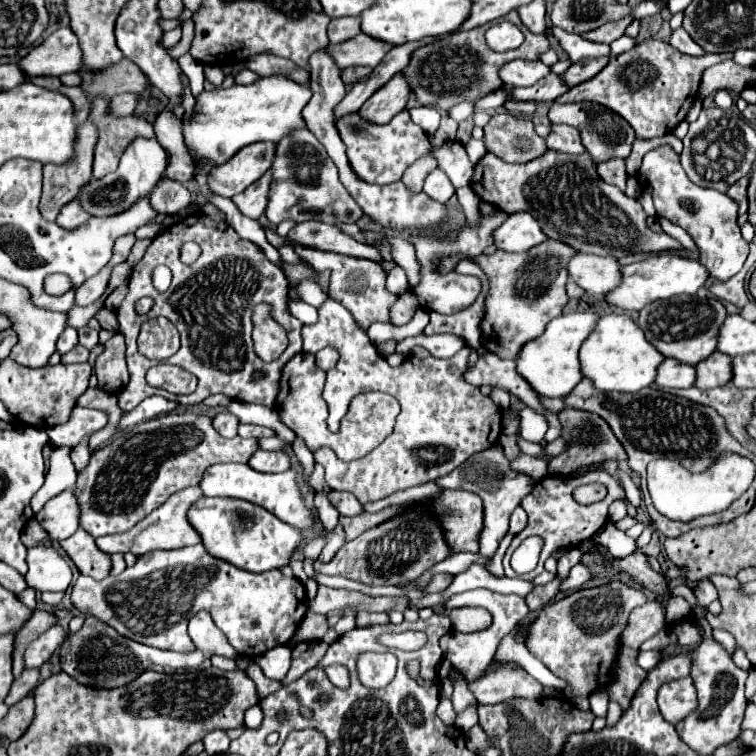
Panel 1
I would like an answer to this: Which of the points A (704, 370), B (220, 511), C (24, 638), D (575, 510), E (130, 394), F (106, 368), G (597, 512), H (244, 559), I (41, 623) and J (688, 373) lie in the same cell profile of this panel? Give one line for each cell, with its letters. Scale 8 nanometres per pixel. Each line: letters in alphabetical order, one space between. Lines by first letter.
A
B H
C I
D G
E
F
J

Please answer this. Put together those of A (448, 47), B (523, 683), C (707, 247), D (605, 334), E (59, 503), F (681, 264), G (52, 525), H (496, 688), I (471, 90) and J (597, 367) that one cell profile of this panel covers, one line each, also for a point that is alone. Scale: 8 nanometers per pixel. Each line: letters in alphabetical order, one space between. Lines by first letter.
A I
B H
C
D J
E G
F

